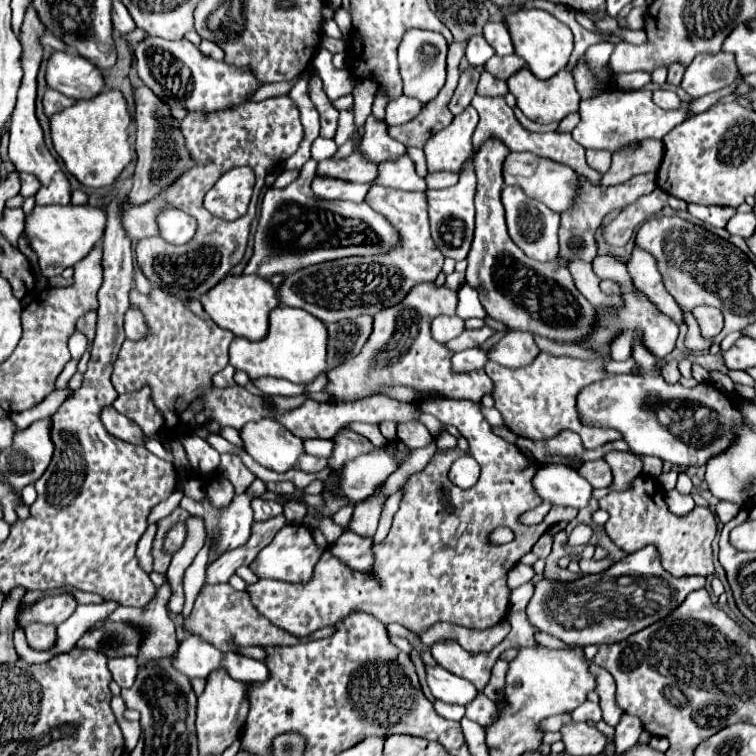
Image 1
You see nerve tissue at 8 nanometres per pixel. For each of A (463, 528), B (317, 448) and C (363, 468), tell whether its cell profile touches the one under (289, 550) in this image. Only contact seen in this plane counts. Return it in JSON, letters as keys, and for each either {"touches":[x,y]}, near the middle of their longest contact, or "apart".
{"A":{"touches":[296,583]},"B":"apart","C":"apart"}

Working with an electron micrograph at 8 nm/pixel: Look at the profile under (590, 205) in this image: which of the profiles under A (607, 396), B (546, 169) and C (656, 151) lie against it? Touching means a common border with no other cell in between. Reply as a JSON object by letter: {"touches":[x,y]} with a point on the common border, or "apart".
{"A":"apart","B":{"touches":[574,200]},"C":{"touches":[627,179]}}

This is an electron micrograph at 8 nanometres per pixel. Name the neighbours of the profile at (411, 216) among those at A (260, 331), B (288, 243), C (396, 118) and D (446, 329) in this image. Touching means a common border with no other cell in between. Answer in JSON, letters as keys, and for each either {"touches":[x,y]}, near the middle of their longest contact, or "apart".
{"A":{"touches":[278,296]},"B":{"touches":[358,255]},"C":"apart","D":"apart"}

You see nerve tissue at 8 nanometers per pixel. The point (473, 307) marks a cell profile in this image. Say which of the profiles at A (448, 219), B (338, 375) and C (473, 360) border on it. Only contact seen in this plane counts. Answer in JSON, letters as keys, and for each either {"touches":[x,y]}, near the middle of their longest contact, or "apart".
{"A":"apart","B":{"touches":[457,301]},"C":"apart"}

